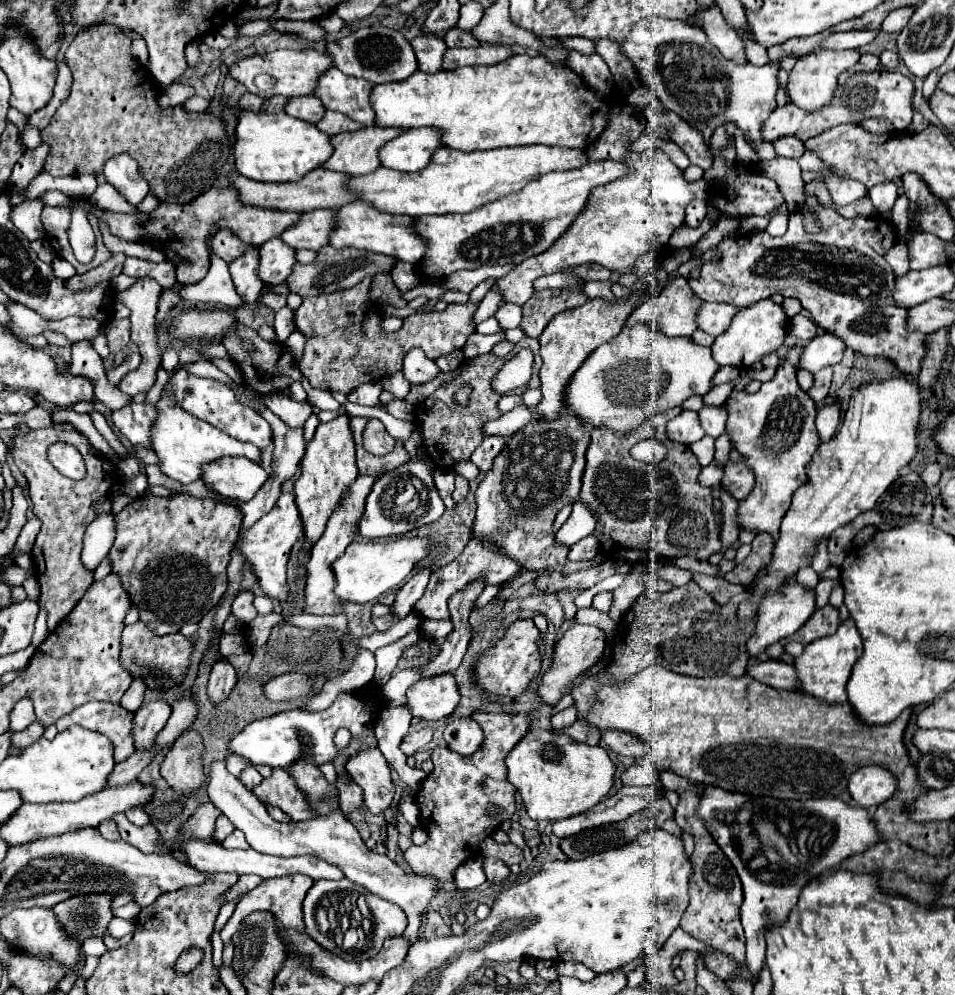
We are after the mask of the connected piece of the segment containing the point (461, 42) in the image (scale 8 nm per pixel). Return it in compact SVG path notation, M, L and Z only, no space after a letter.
M458 27L450 29L450 31L446 33L444 41L446 41L446 45L448 45L450 49L452 49L452 47L478 47L478 45L480 45L470 33L466 33L466 31L458 29Z

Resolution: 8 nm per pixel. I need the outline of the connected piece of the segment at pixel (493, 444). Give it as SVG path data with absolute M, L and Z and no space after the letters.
M490 435L482 441L482 445L472 453L470 461L482 471L486 473L492 467L492 461L496 459L496 455L506 447L506 439L500 435Z

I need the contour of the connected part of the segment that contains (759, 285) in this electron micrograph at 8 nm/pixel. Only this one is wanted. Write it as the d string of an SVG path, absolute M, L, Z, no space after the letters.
M808 195L808 207L814 209L818 231L810 233L804 227L802 215L790 215L788 231L782 237L770 237L766 231L742 235L738 239L724 239L716 251L720 255L718 263L708 263L702 267L700 279L690 279L690 287L704 301L714 303L734 303L738 307L748 307L756 301L770 297L772 293L782 293L784 297L800 299L802 307L810 311L812 319L824 331L838 335L844 345L856 353L884 357L892 361L902 373L910 373L918 377L922 369L922 361L926 357L928 333L908 331L908 307L900 307L894 301L894 285L896 275L886 263L886 253L896 245L896 227L888 221L858 215L852 219L842 217L838 211L824 207L816 195Z

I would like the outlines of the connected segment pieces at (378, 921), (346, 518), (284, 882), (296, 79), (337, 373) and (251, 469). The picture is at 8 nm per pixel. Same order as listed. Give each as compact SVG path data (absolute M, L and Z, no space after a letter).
M364 891L362 895L366 895L366 903L368 903L368 907L372 911L374 941L362 953L346 953L346 959L356 959L356 961L358 959L370 959L370 957L374 957L380 951L384 939L402 935L406 931L406 925L408 925L406 913L398 905L394 905L390 901L384 901L378 895L372 895L368 891Z
M359 474L354 483L350 485L350 489L344 493L344 497L340 499L338 509L332 513L324 535L314 543L312 551L310 551L310 561L308 561L308 585L306 585L306 601L304 601L304 611L306 613L314 613L314 615L336 615L342 613L342 601L338 601L338 597L334 597L334 577L330 573L330 565L334 563L334 559L338 559L344 549L356 539L358 535L358 521L364 513L364 503L366 497L374 485L374 477Z
M286 875L286 877L274 877L274 879L266 879L262 881L256 889L248 891L240 903L236 905L236 911L234 915L228 919L228 923L224 925L224 929L220 931L222 935L222 941L228 943L232 939L232 935L236 933L236 929L240 927L240 921L250 915L252 911L258 911L258 909L266 909L266 911L272 911L280 923L280 927L284 929L294 929L298 933L306 933L306 927L304 927L304 921L302 921L302 901L308 893L308 889L312 887L312 879L310 877L302 877L302 875Z
M280 49L280 51L272 51L272 53L266 53L266 55L254 55L254 57L246 57L246 59L240 59L238 63L234 63L230 67L230 75L244 83L248 87L250 93L256 93L256 85L254 85L254 79L256 75L260 73L266 73L270 75L276 83L272 89L264 91L262 95L270 97L270 95L284 95L284 97L296 97L296 95L312 95L316 85L318 85L318 79L330 69L334 67L334 61L330 59L330 55L326 51L316 51L316 49L304 49L304 51L296 51L296 49Z
M366 277L350 289L318 297L304 297L302 305L294 311L296 327L310 337L306 343L304 359L300 363L300 371L309 379L312 387L331 389L348 396L362 383L380 381L382 377L400 371L404 355L412 347L418 347L426 353L426 357L436 359L464 347L468 335L476 329L472 315L478 305L450 303L446 309L446 319L444 313L438 311L414 312L408 317L408 321L404 321L402 329L398 329L396 333L384 333L380 329L382 313L368 299L370 281L372 279Z
M226 457L214 461L214 465L206 465L206 477L202 477L202 481L230 501L250 501L260 491L266 477L268 473L260 465L246 461L246 457Z

